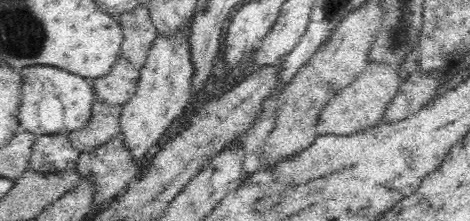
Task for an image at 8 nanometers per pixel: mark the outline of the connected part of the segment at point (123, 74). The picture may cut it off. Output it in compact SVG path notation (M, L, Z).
M120 57L108 75L90 81L98 101L110 106L124 106L131 99L130 97L134 97L139 79L140 70Z

